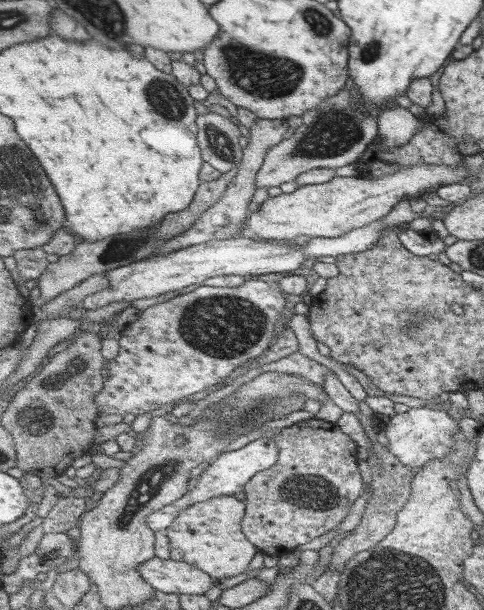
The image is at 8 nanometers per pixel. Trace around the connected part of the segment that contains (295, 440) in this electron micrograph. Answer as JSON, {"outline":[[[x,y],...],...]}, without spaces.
{"outline":[[[320,419],[304,420],[280,430],[275,434],[279,445],[277,465],[257,473],[245,487],[247,513],[243,530],[256,548],[268,556],[292,553],[296,548],[312,539],[334,530],[350,513],[350,507],[358,503],[364,492],[362,481],[362,459],[358,459],[358,443],[351,435],[336,427],[323,424]]]}

